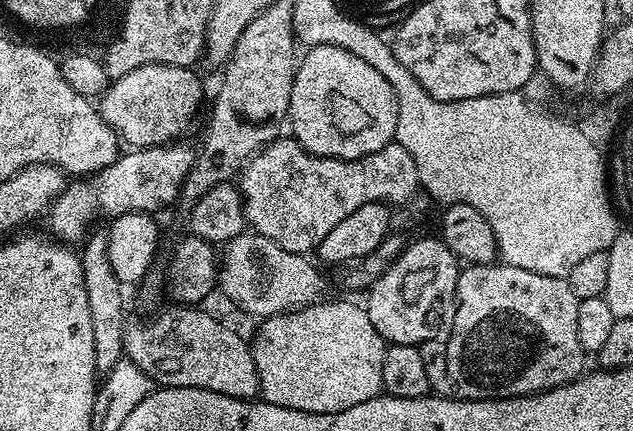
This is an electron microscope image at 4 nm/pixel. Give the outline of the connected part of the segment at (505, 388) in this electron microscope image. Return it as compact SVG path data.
M504 262L492 264L471 264L462 267L457 273L457 285L455 286L455 303L451 308L451 319L448 321L449 333L445 341L434 338L420 345L423 354L423 366L427 366L427 378L429 387L436 395L446 396L452 400L502 400L512 396L536 396L539 392L546 392L552 388L558 388L564 384L570 384L572 380L578 380L586 371L587 354L579 342L579 300L575 294L571 294L571 286L568 279L560 276L548 276L547 274L535 274L535 270L523 270L519 266L511 266Z

